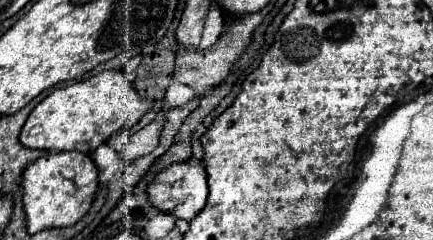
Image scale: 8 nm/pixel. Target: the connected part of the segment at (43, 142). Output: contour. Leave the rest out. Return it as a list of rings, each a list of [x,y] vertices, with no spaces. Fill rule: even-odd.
[[[105,70],[89,80],[81,80],[53,90],[29,114],[19,134],[19,140],[25,148],[53,150],[53,152],[77,150],[91,156],[95,148],[107,142],[111,134],[135,126],[149,108],[151,100],[141,98],[131,88],[121,70]]]

